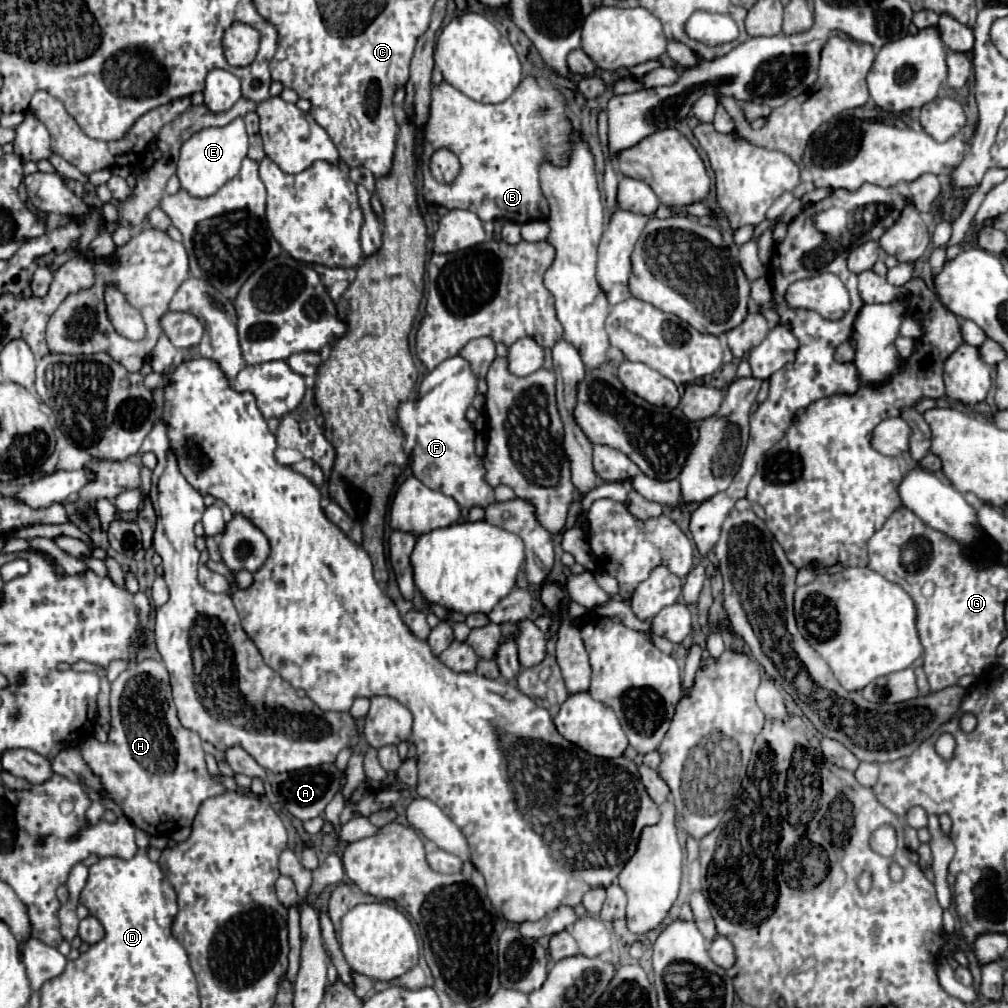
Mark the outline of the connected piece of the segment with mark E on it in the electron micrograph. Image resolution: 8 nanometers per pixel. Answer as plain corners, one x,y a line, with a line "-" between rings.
236,118
222,128
204,128
196,132
180,148
180,160
178,160
180,188
190,192
190,196
194,198
212,196
230,178
238,174
240,162
246,158
246,154
248,154
248,134
242,118

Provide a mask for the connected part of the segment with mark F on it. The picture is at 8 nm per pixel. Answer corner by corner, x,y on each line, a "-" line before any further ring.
460,356
444,360
420,384
414,400
396,410
396,422
404,432
404,452
410,468
422,484
458,502
460,508
486,508
494,502
494,488
486,484
486,468
474,450
474,426
466,418
476,396
476,380
468,362

